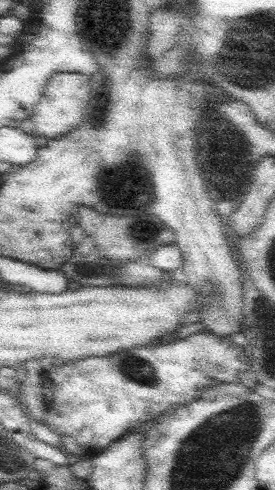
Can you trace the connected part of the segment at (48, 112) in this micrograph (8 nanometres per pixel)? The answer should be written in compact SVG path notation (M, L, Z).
M62 72L53 75L29 117L35 123L36 134L53 140L76 129L85 116L90 94L90 77L86 77L83 73Z

